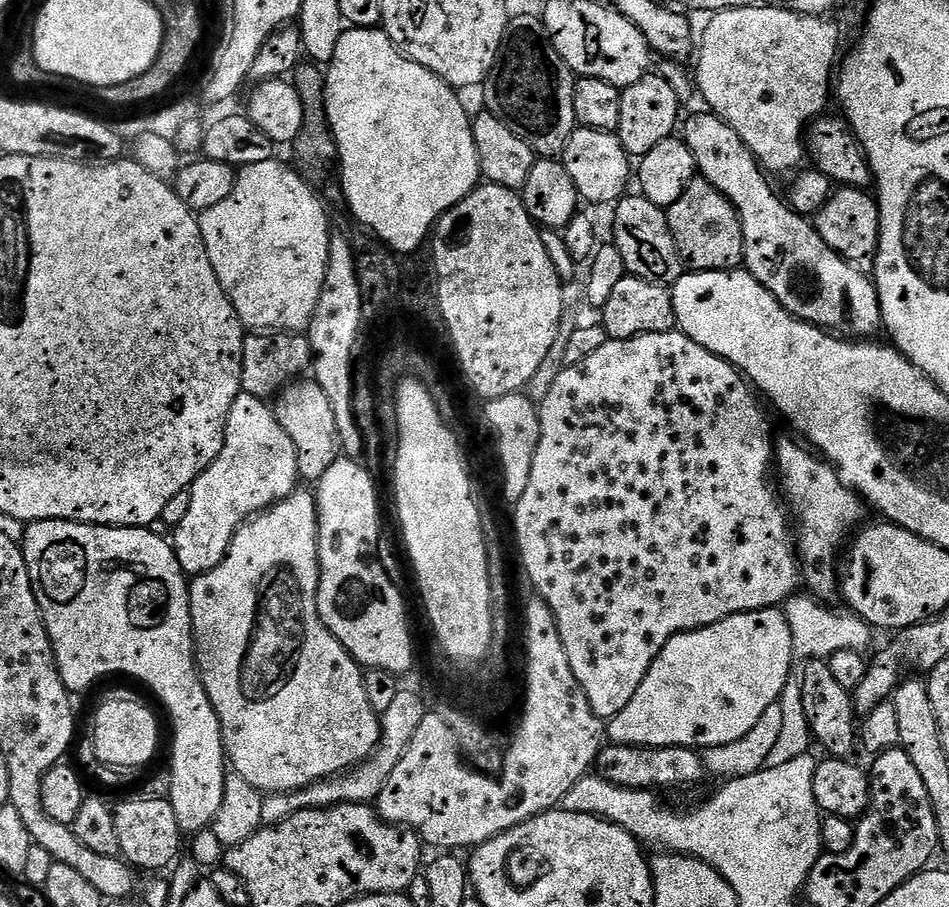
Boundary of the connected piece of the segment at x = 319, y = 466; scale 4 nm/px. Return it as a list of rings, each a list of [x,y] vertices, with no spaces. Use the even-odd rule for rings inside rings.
[[[301,378],[285,387],[277,395],[276,402],[274,411],[279,425],[294,442],[301,479],[310,484],[319,483],[322,475],[326,474],[326,470],[338,458],[334,412],[330,407],[329,398],[316,384],[315,379]]]

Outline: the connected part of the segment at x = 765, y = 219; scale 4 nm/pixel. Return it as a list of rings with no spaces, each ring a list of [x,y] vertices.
[[[703,111],[683,121],[682,139],[694,154],[699,175],[709,180],[736,207],[736,212],[740,215],[744,239],[743,267],[754,279],[762,282],[762,286],[766,286],[770,294],[774,294],[776,301],[791,316],[797,316],[816,328],[823,328],[844,338],[875,337],[872,335],[882,328],[880,299],[875,283],[869,277],[867,280],[864,277],[867,275],[861,269],[843,260],[834,250],[830,250],[830,246],[822,242],[811,219],[799,216],[796,209],[785,203],[781,197],[780,201],[775,190],[768,185],[769,177],[760,161],[748,149],[746,142],[742,142],[742,138],[738,138],[738,134],[734,134],[734,130],[730,130],[730,126],[722,118],[713,116],[711,111]]]

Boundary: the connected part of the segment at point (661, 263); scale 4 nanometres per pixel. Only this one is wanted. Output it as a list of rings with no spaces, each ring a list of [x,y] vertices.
[[[639,194],[625,195],[615,205],[614,211],[616,211],[616,217],[612,220],[613,237],[611,236],[611,239],[614,241],[616,248],[622,250],[622,262],[626,262],[629,273],[638,278],[653,280],[656,284],[666,284],[669,286],[675,284],[676,279],[682,275],[682,261],[680,252],[676,249],[674,238],[670,234],[667,211],[658,206],[654,206],[654,202],[650,202]]]

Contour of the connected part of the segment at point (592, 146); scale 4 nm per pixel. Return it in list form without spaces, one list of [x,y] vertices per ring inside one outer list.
[[[577,127],[566,142],[562,163],[570,182],[574,182],[577,197],[592,204],[615,205],[629,191],[628,163],[630,157],[615,132]]]

